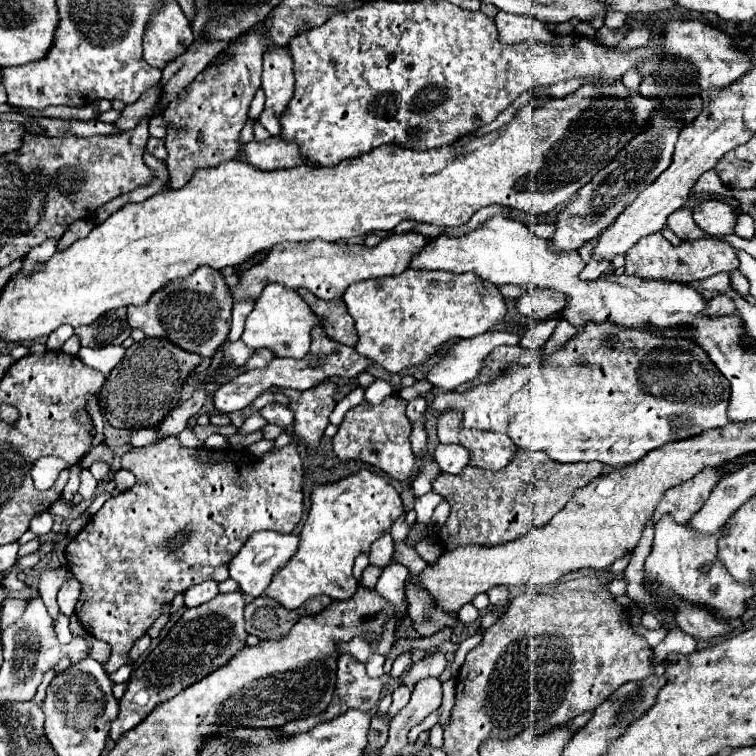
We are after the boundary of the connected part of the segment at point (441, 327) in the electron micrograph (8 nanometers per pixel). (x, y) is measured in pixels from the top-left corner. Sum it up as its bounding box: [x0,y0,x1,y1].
[344,269,506,373]

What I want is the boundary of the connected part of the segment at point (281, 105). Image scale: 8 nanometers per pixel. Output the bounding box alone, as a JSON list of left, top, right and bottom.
[260,47,294,135]

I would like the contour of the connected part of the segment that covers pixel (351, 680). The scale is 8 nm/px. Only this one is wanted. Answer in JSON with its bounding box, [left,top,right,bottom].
[282,655,382,731]

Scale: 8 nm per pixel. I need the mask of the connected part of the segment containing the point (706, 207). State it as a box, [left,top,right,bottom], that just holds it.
[692,199,736,235]

